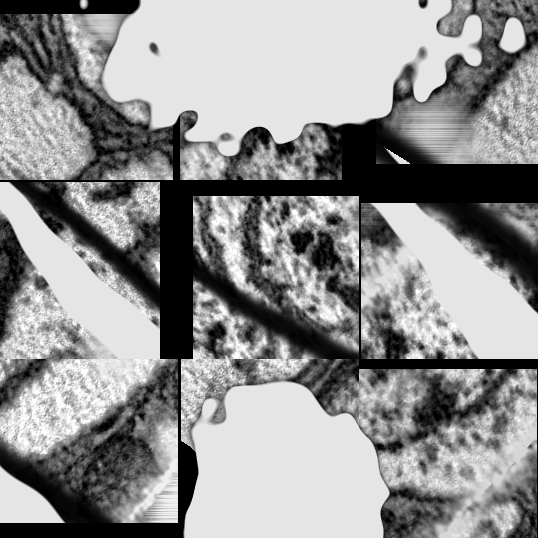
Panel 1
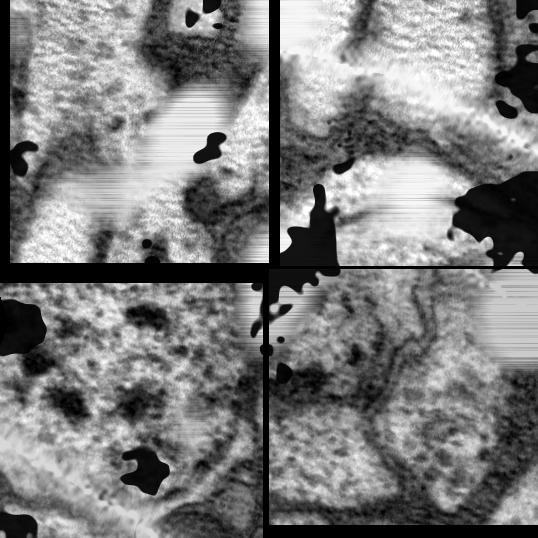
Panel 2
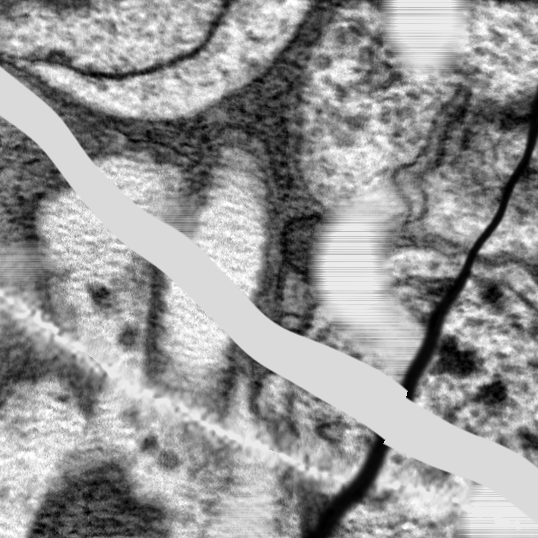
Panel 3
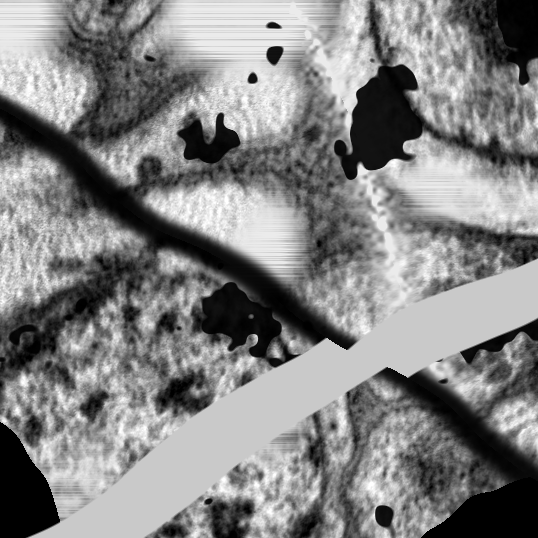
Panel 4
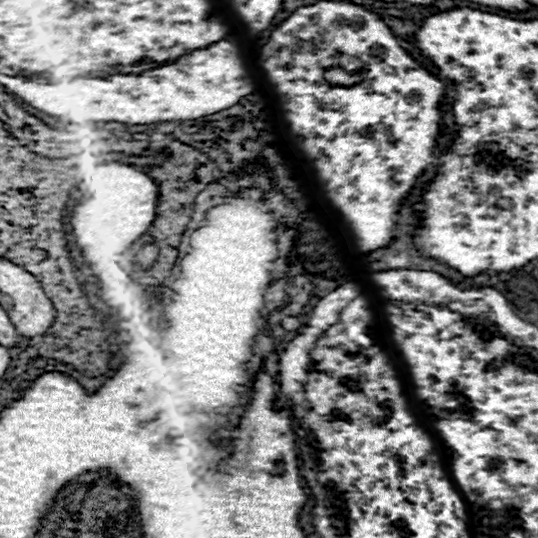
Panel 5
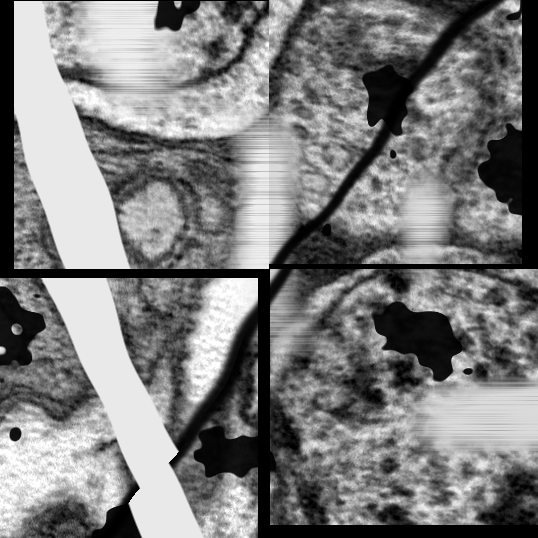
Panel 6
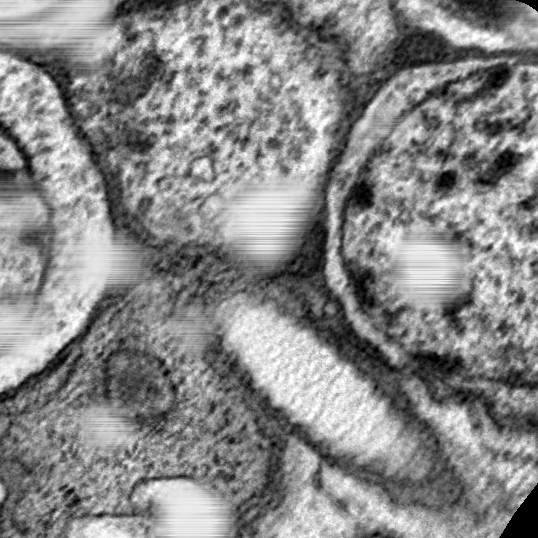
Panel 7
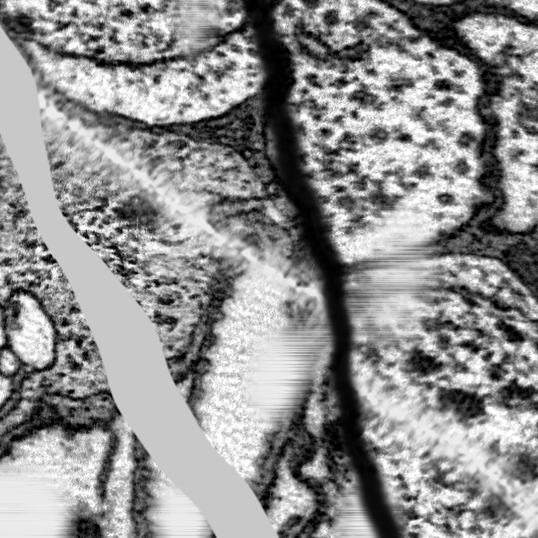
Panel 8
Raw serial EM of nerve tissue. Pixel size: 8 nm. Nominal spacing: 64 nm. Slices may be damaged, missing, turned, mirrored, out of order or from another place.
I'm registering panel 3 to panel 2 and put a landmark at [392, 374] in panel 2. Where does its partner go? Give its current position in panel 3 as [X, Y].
[427, 129]

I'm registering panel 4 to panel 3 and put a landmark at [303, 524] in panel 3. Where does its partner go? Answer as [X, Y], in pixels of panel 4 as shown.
[65, 293]

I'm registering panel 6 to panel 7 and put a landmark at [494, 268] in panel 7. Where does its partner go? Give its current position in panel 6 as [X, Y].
[405, 431]

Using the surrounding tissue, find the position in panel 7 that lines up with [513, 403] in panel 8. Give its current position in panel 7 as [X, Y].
[528, 128]

